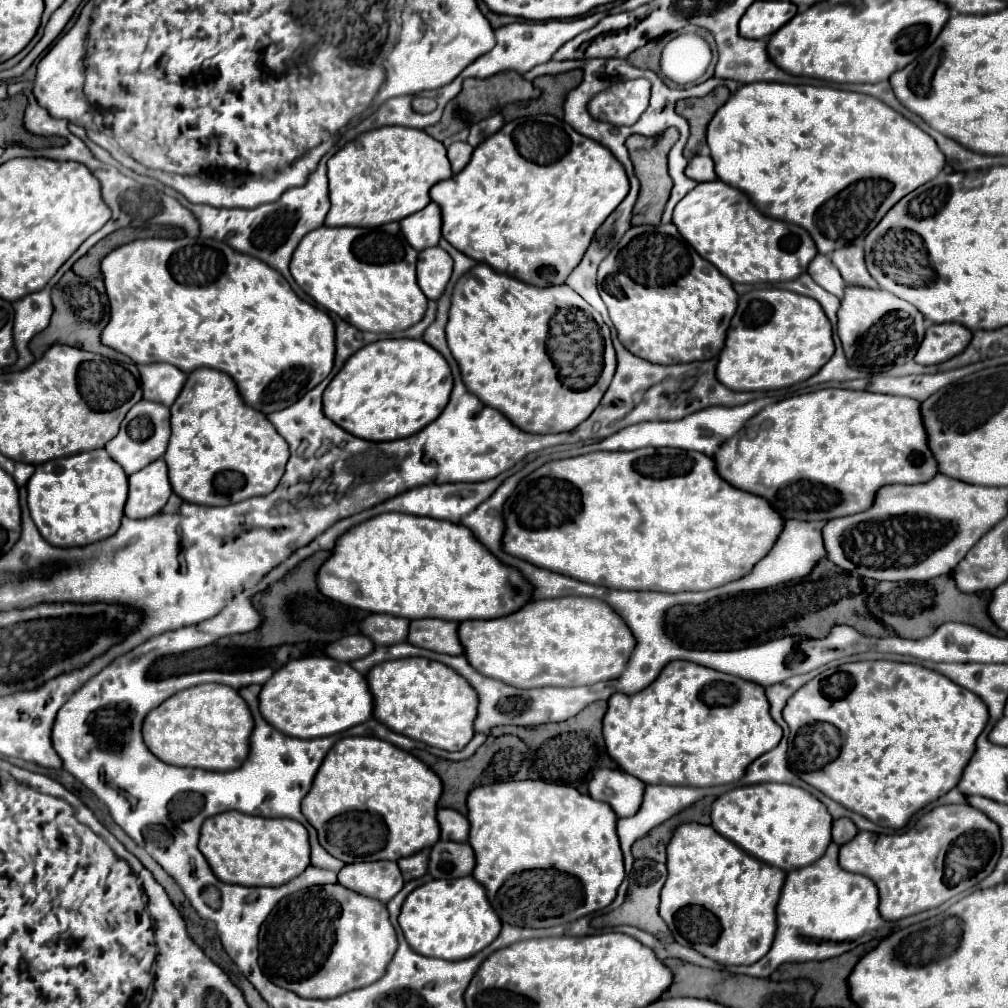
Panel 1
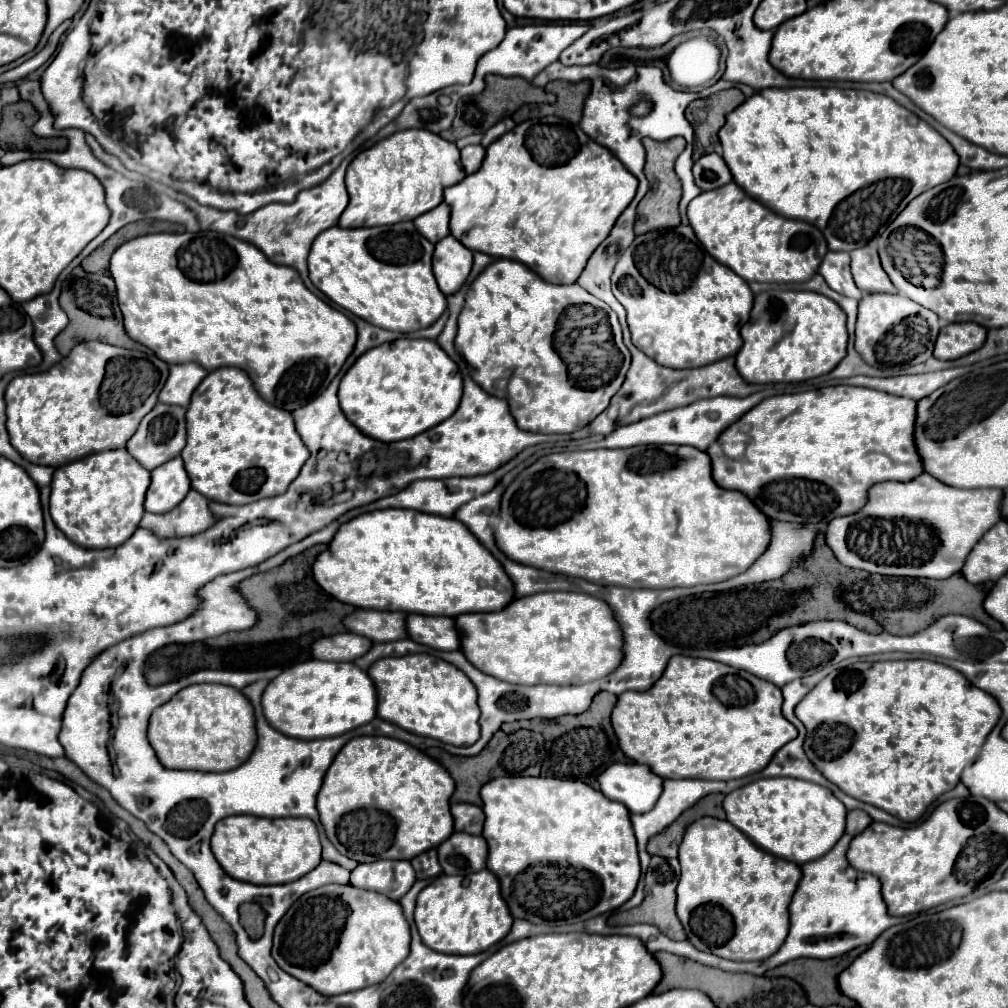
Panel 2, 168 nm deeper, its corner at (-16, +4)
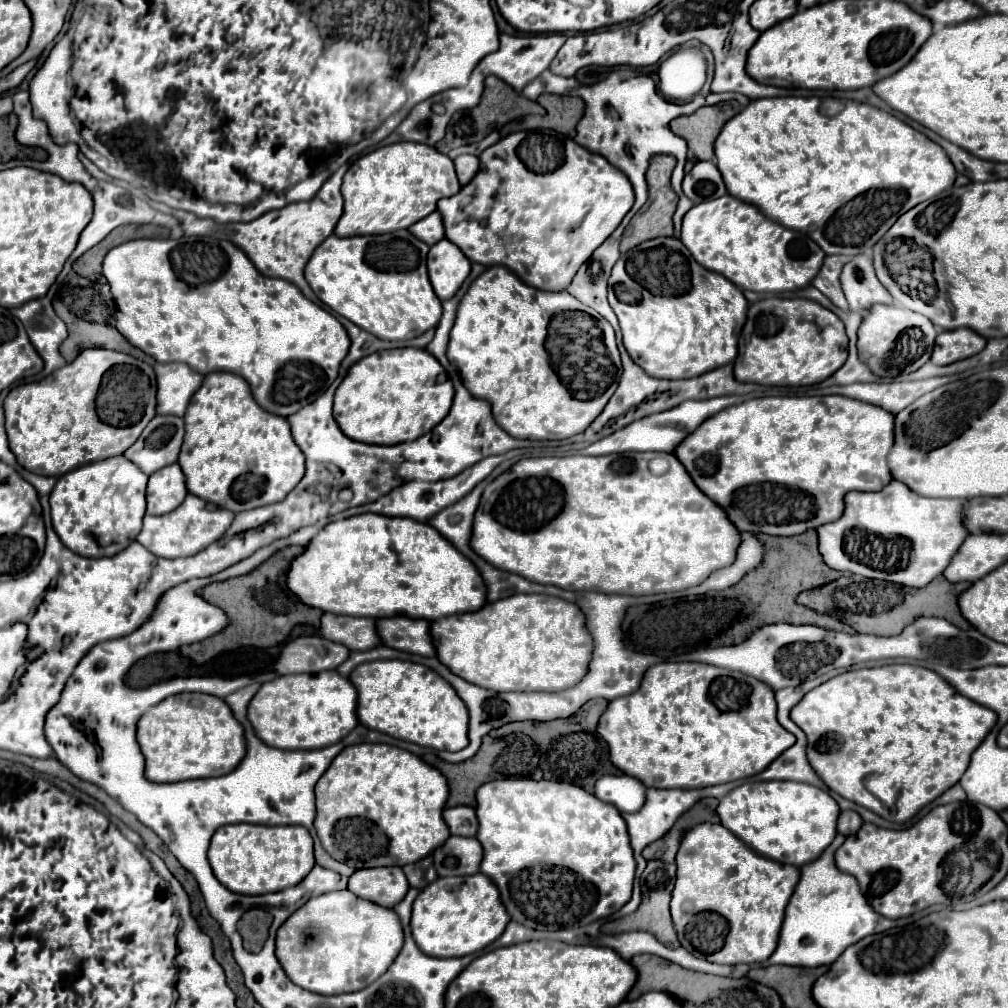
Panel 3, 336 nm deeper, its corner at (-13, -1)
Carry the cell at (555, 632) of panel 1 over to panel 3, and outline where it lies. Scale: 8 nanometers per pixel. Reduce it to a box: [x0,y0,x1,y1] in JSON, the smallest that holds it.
[431,594,593,692]

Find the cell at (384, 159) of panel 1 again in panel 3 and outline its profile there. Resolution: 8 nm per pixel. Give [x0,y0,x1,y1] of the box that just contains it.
[335,142,461,234]

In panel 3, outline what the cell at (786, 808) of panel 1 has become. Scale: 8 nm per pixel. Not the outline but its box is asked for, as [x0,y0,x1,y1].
[717,782,839,866]

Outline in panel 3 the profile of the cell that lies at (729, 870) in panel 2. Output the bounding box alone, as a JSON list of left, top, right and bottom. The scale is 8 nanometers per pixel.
[671,824,799,964]

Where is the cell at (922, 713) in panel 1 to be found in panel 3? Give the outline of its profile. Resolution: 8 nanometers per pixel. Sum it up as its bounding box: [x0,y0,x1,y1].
[791,664,997,822]

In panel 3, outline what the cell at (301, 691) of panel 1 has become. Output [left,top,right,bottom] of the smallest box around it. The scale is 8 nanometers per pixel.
[247,670,357,750]

